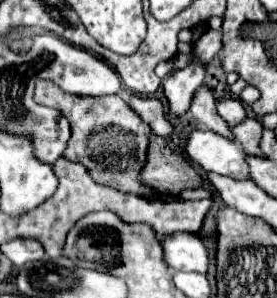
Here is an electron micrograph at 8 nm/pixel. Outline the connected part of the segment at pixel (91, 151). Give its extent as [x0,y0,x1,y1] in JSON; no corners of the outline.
[35,79,155,199]

